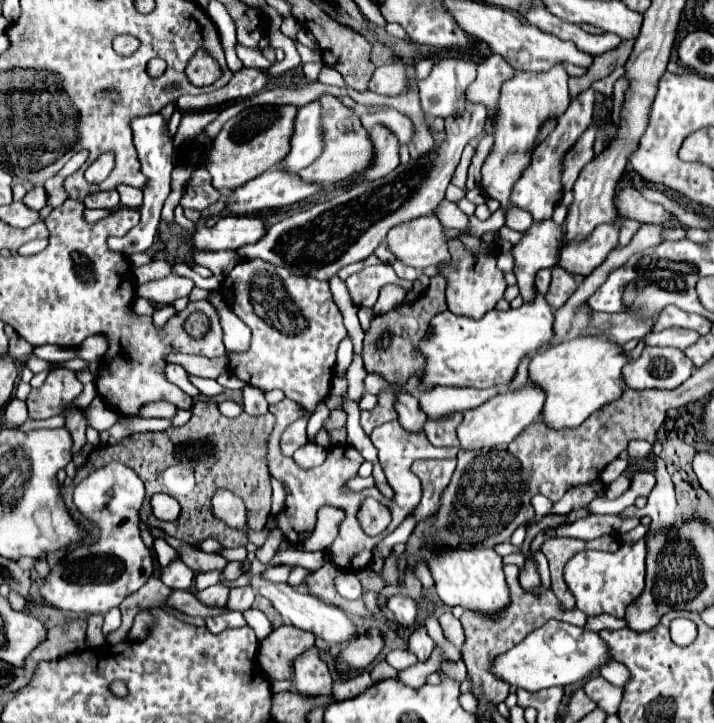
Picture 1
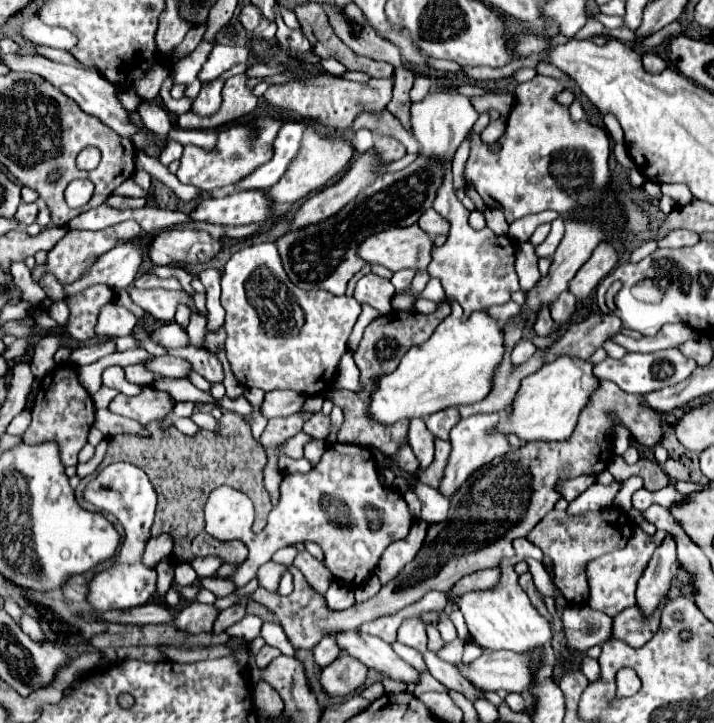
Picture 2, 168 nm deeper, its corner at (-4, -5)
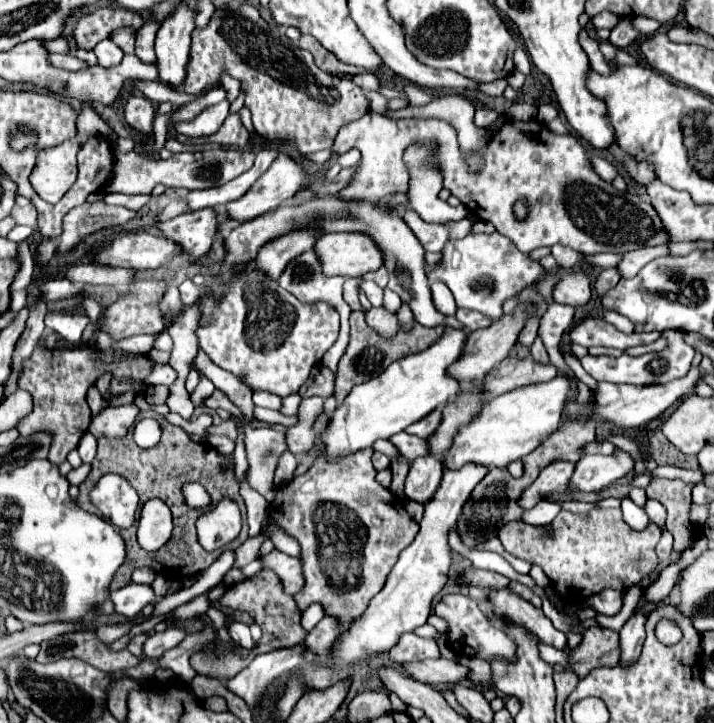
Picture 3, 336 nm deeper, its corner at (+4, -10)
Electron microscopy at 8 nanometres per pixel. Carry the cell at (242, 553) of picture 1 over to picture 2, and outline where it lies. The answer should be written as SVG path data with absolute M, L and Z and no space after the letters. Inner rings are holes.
M217 556L198 557L190 563L200 578L212 576L223 564L224 561Z

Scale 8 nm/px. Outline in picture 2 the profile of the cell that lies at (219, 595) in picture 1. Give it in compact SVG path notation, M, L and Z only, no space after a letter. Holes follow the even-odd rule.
M199 601L189 603L185 609L179 611L175 627L189 631L189 633L203 633L213 629L213 621L217 619L219 609L215 605L203 605Z

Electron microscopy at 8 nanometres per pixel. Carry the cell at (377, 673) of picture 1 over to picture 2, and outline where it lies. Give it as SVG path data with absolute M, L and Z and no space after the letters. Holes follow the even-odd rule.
M383 677L383 687L385 687L385 693L399 693L399 691L407 691L407 683L405 681L397 681L397 679L391 679L391 677Z

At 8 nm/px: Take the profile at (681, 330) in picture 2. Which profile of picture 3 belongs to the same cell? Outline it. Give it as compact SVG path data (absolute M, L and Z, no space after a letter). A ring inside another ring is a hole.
M585 318L577 326L569 330L569 338L575 344L581 344L585 348L589 346L605 346L605 348L619 348L627 350L631 346L639 344L649 344L657 340L661 334L659 332L633 332L633 334L623 334L619 332L613 324L605 322L603 318Z

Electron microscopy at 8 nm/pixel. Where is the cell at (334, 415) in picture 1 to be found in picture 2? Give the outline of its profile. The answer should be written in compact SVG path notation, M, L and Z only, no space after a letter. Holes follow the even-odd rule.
M317 413L305 423L303 431L307 431L315 439L327 439L329 433L331 433L331 419L323 413Z

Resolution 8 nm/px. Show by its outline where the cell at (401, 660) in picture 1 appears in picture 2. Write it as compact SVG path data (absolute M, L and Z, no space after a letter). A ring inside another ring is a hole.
M421 671L421 673L419 673L419 679L415 681L415 685L411 683L407 691L419 697L419 695L425 693L425 691L445 691L445 687L443 687L437 679L433 679L429 671Z

